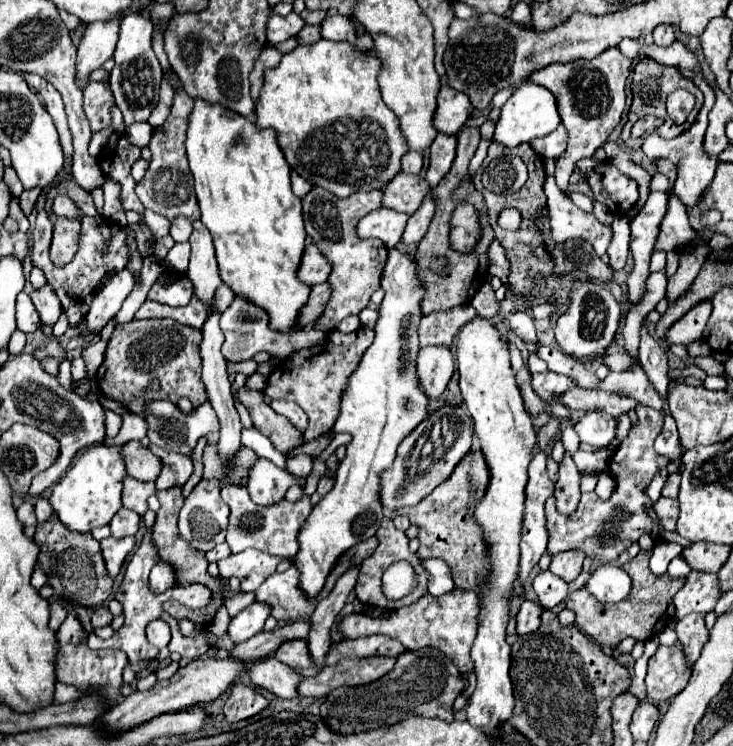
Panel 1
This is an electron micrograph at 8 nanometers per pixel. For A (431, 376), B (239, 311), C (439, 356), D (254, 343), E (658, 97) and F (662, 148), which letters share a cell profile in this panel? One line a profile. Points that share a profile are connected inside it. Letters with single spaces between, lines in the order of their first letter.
A C
B D
E
F

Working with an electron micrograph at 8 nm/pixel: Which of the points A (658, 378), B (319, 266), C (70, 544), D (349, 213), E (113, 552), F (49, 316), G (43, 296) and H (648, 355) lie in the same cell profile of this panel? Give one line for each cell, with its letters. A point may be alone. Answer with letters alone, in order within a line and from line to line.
A H
B
C
D
E
F G

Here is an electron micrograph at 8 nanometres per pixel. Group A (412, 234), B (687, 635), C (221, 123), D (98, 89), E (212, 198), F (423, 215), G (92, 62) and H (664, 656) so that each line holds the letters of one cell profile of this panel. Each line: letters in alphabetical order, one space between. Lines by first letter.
A F
B
C E
D
G
H

